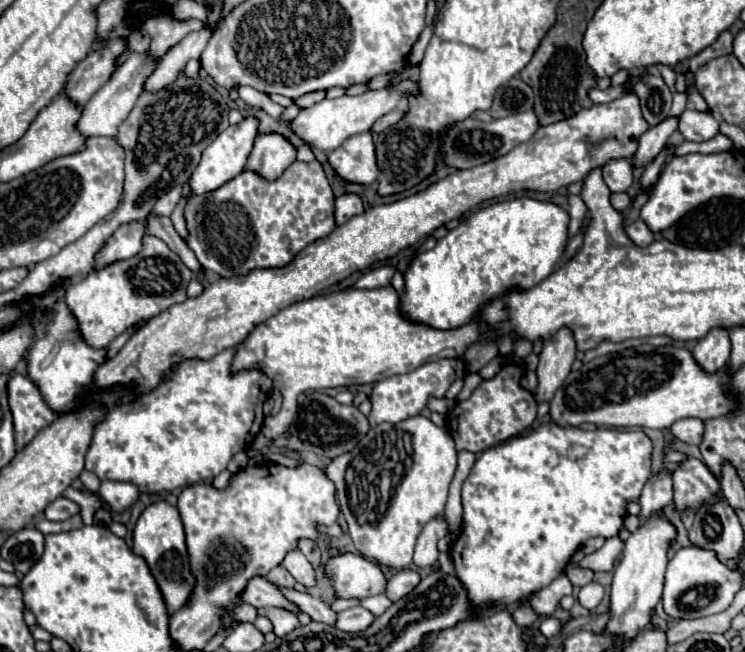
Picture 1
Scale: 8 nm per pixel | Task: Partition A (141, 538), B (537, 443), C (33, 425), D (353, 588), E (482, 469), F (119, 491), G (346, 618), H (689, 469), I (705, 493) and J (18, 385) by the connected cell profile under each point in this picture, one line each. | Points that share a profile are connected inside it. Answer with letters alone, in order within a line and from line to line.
A
B E
C J
D
F
G
H I

